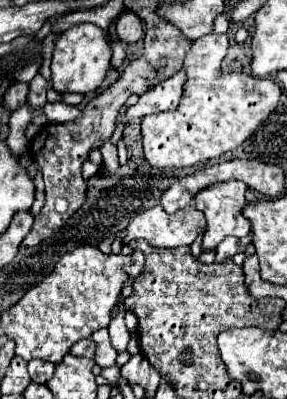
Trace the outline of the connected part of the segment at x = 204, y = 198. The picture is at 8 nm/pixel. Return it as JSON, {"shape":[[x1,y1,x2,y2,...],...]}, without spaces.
{"shape":[[230,180,230,182,220,182,214,184,202,192,198,192,198,196,194,198,194,206,204,212,206,220,208,220,208,230,202,236,202,250,212,250,218,246,218,242,232,234,232,236,248,236,250,234,250,222,242,216,242,208,246,206,246,184,238,182,238,180]]}

